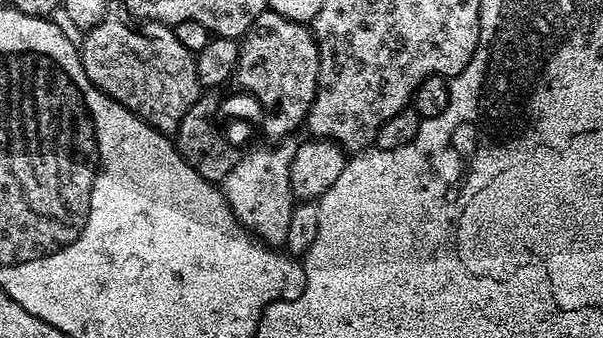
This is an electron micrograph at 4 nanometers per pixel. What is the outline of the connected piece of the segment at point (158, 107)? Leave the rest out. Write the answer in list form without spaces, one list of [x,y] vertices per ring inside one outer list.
[[[106,17],[99,25],[84,32],[79,48],[83,73],[87,73],[91,85],[95,85],[104,95],[110,95],[117,102],[118,108],[126,107],[132,115],[137,115],[156,131],[172,136],[179,129],[187,109],[191,109],[191,105],[195,105],[195,101],[203,93],[197,76],[194,52],[183,49],[172,30],[162,30],[165,31],[162,35],[144,35],[143,32],[113,18]]]

